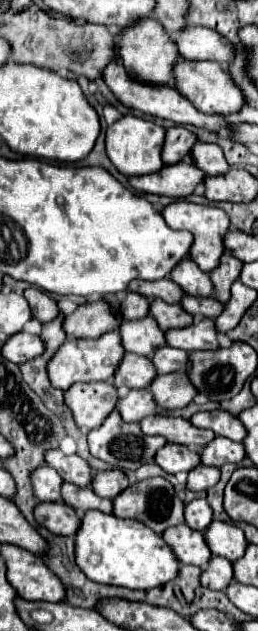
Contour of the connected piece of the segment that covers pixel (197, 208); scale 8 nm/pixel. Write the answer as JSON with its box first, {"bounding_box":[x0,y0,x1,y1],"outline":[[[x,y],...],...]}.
{"bounding_box":[163,201,229,273],"outline":[[[175,201],[171,205],[167,205],[163,211],[163,217],[167,221],[167,225],[171,229],[187,229],[193,233],[195,237],[195,245],[191,247],[191,259],[207,273],[211,273],[213,269],[217,269],[219,265],[219,259],[225,251],[225,245],[223,245],[223,237],[227,235],[229,231],[229,215],[219,209],[219,207],[207,207],[207,205],[195,205],[195,203],[189,203],[189,201]]]}

